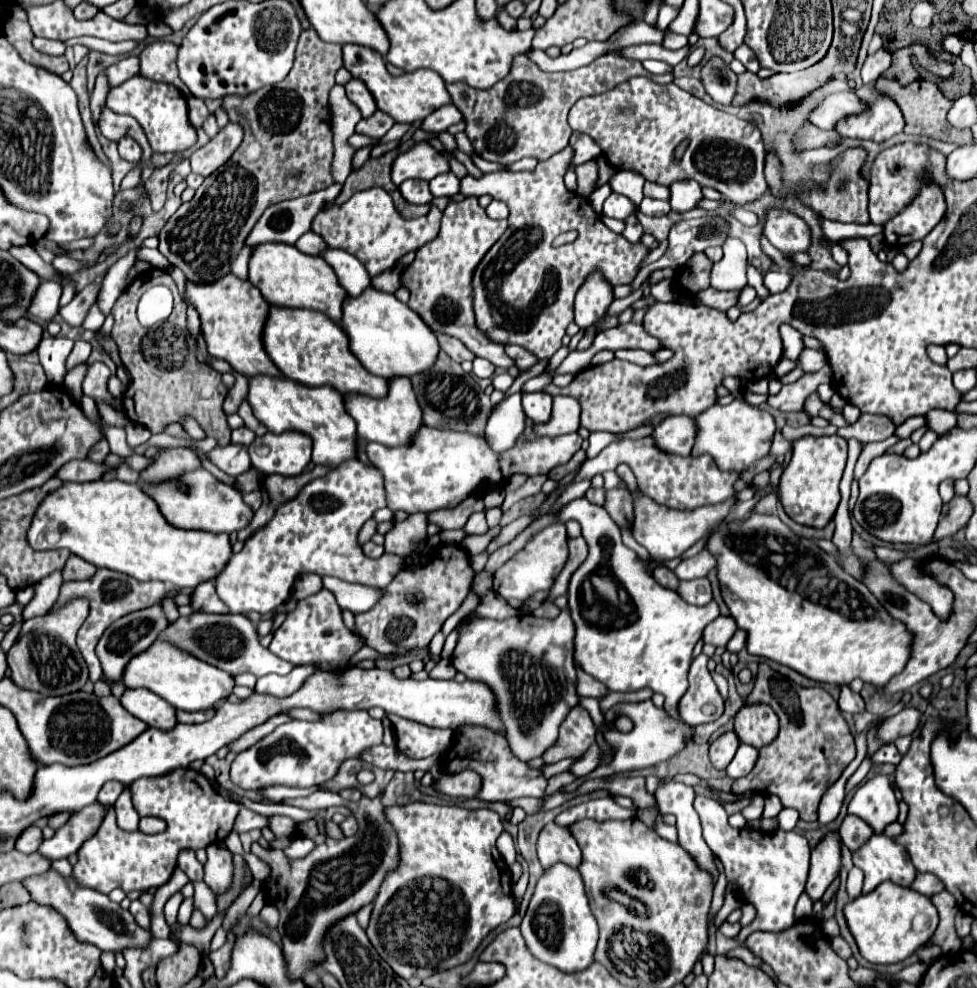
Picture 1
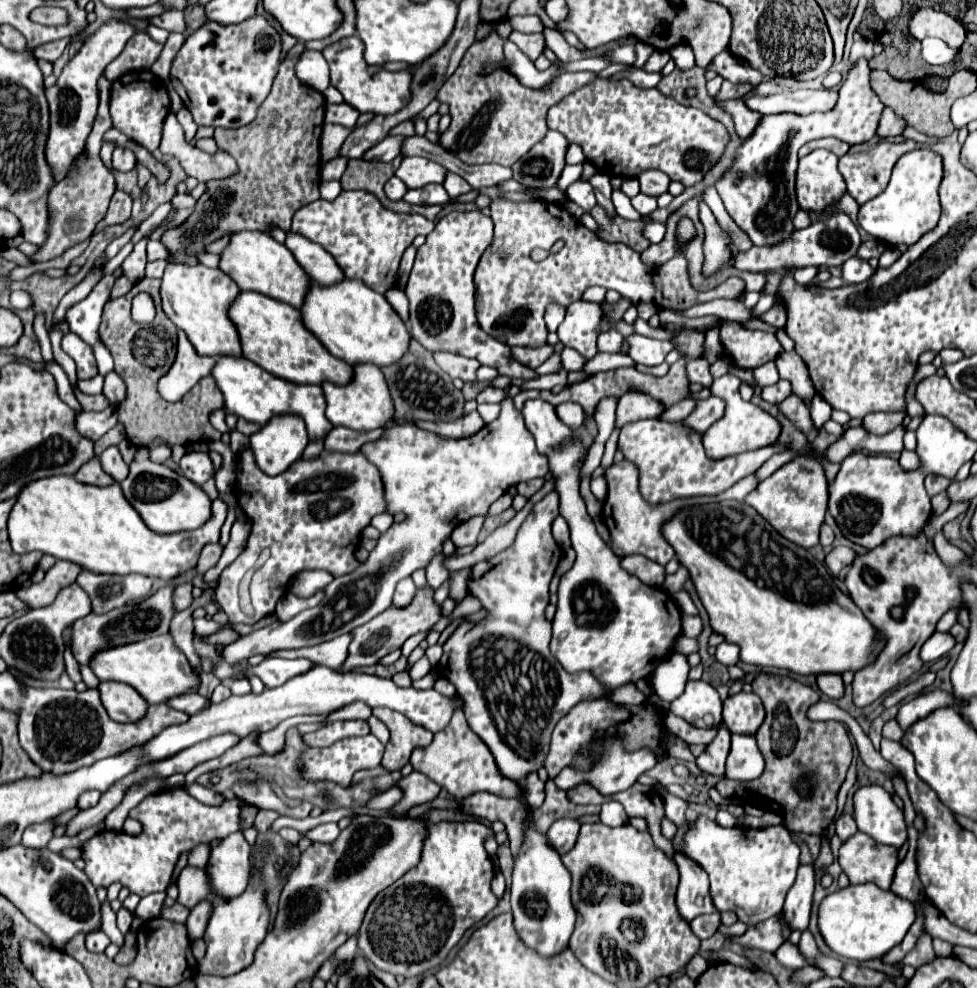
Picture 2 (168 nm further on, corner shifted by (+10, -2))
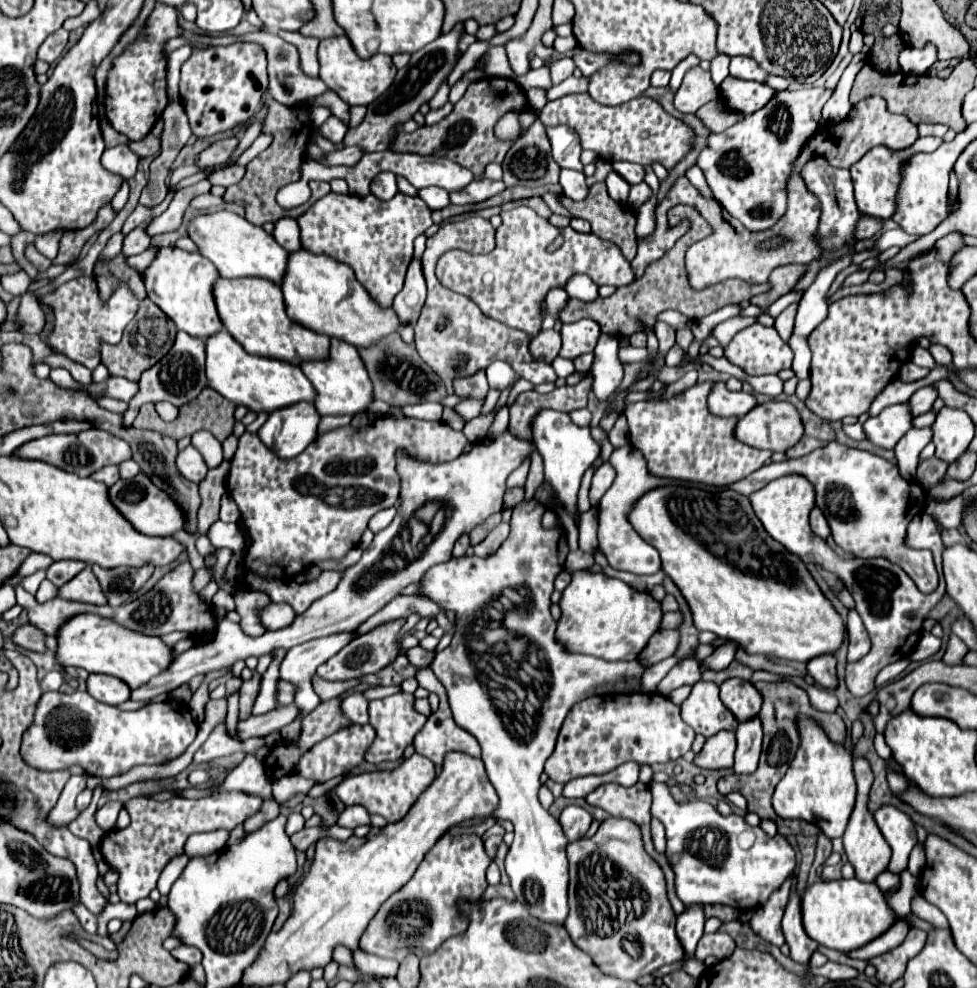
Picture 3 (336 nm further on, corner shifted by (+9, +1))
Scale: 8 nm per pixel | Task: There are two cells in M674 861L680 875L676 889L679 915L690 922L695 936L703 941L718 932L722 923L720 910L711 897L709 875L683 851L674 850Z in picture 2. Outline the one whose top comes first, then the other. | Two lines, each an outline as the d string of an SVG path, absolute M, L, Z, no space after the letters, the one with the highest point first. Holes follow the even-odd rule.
M674 850L674 861L679 869L680 882L676 889L679 915L691 922L703 914L720 913L711 897L709 875L683 851Z
M720 913L703 914L702 916L693 918L690 926L695 936L703 941L713 936L715 932L718 932L717 929L719 929L721 923Z

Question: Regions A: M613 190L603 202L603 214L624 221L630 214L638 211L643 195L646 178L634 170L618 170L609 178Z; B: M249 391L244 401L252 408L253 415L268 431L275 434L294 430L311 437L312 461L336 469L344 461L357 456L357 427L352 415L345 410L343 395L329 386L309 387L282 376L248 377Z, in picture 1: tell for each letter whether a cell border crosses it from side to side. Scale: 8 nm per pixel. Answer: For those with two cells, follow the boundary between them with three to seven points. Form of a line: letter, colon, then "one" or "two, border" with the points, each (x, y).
A: two, border (613, 193), (623, 194), (638, 208)
B: one

